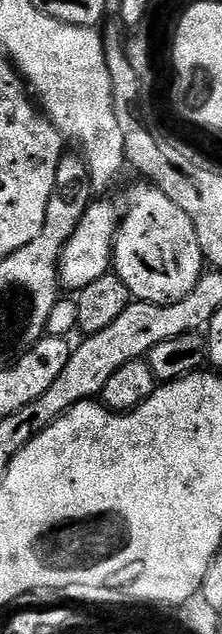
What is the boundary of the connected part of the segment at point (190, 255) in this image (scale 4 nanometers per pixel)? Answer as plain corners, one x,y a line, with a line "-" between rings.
138,183
127,191
126,197
130,206
126,214
121,214
114,230
114,252
112,254
112,269
118,274
124,287
128,287
134,301
147,301
153,305
171,305
174,301
184,299
192,287
202,278
204,272
204,258
200,251
200,243
196,239
196,231
192,221
164,195
156,186
149,183

